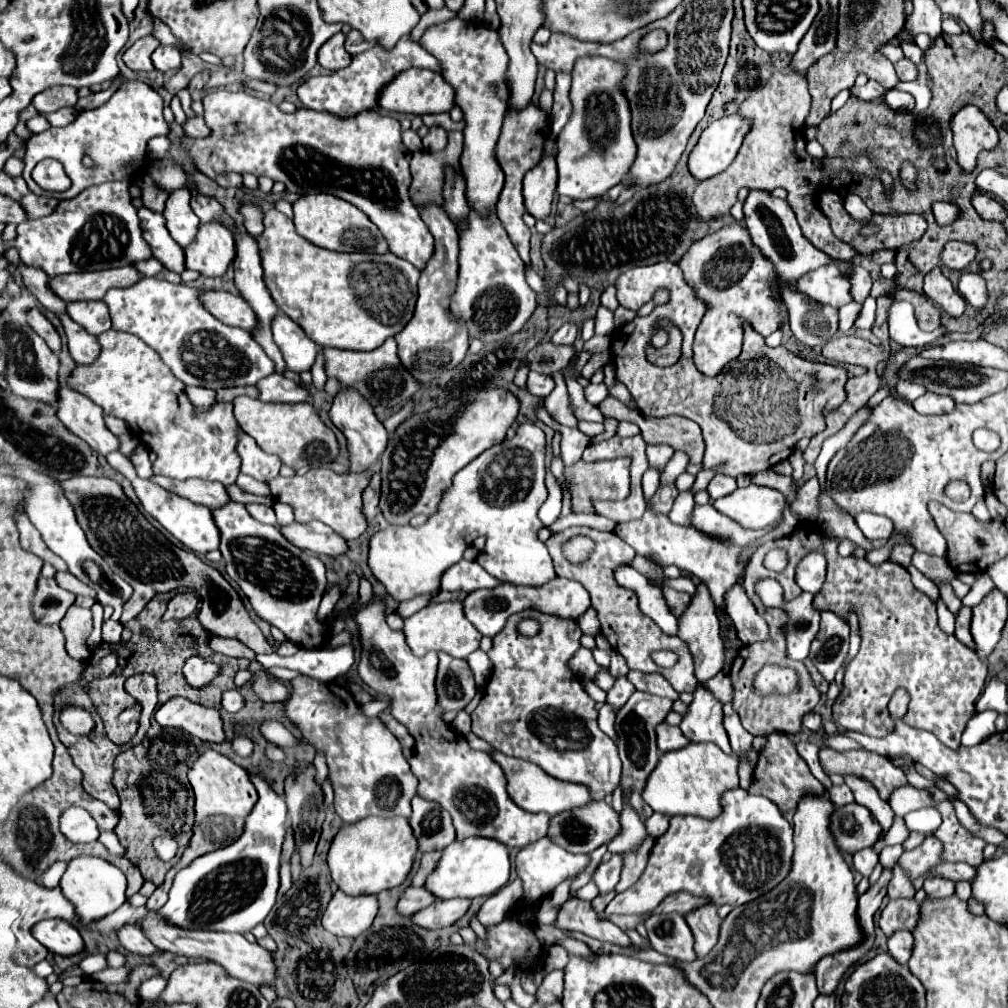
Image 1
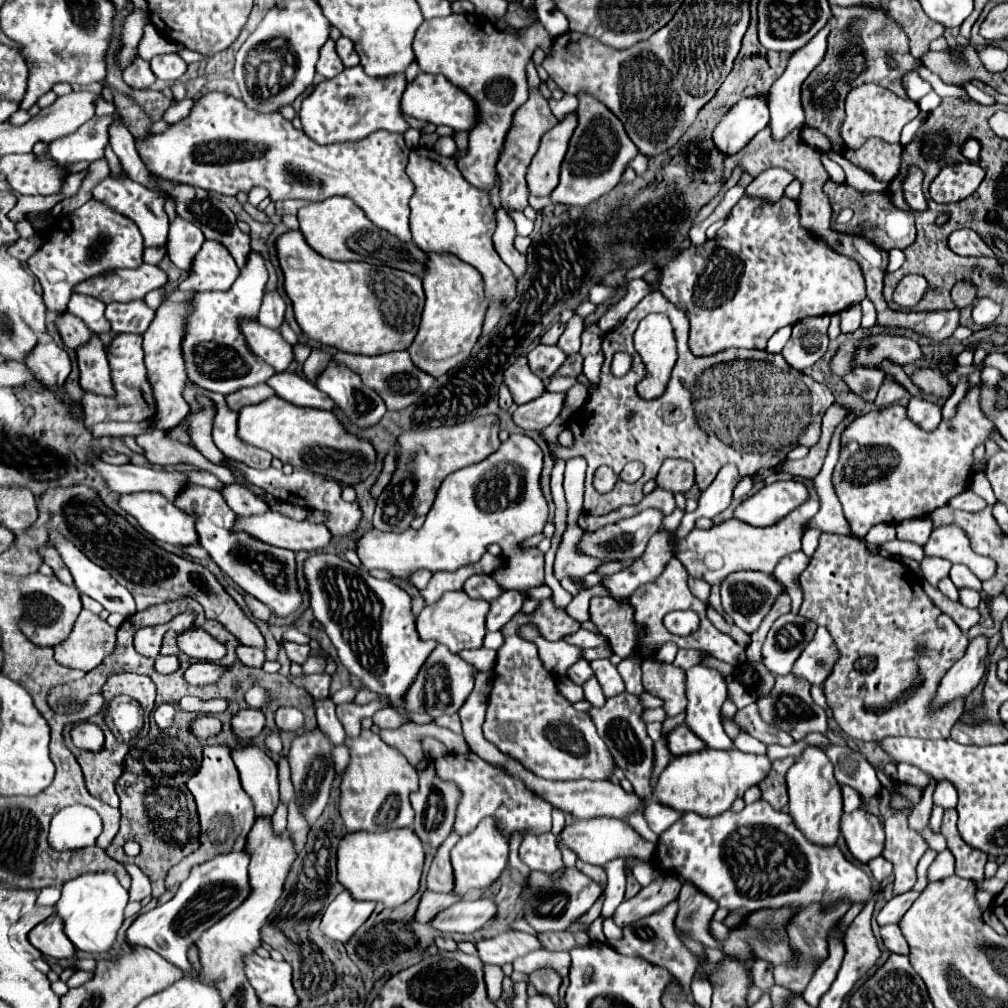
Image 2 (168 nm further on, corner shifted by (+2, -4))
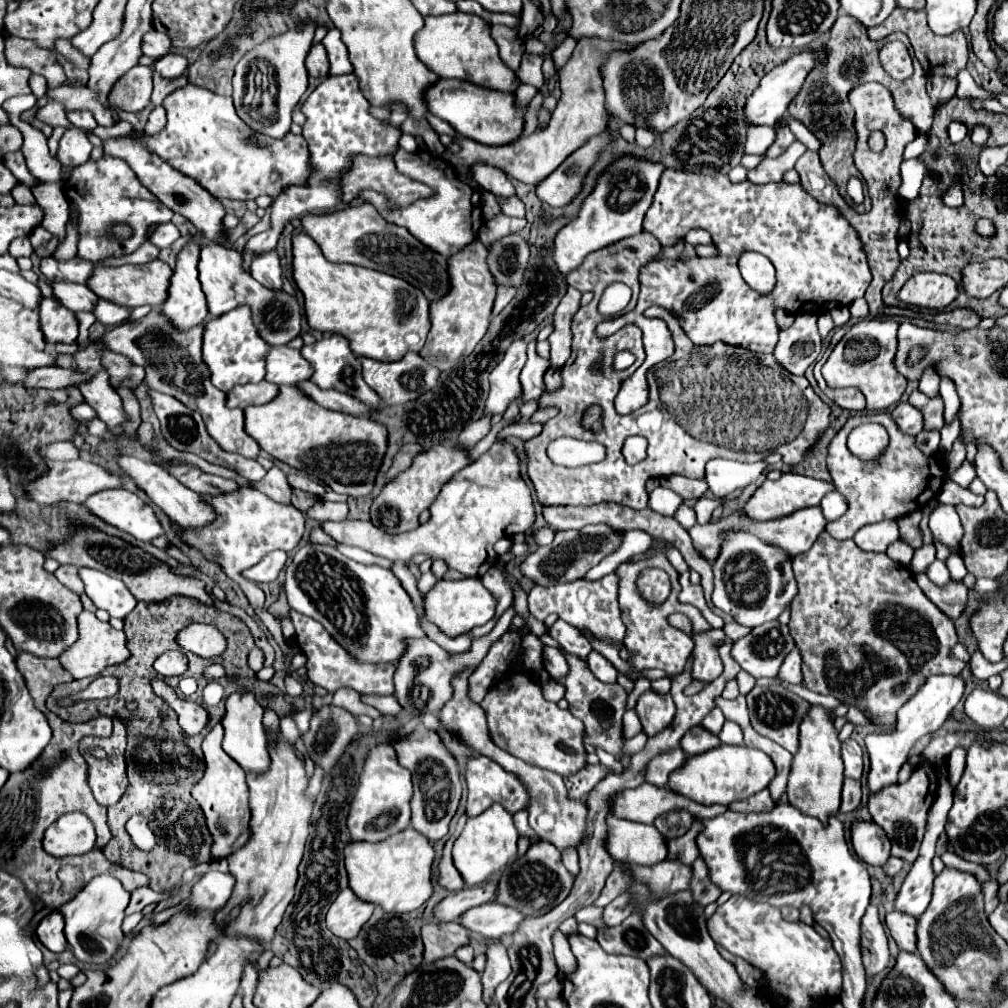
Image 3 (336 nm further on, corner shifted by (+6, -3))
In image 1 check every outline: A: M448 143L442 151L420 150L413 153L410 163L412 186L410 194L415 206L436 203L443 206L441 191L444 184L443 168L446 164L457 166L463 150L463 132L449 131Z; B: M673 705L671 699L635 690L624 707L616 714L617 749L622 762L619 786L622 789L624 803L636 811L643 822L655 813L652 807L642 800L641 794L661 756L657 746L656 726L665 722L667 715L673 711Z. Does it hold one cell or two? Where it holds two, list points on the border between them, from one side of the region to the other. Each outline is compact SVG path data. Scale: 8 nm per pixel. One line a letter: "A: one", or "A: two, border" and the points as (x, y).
A: one
B: one

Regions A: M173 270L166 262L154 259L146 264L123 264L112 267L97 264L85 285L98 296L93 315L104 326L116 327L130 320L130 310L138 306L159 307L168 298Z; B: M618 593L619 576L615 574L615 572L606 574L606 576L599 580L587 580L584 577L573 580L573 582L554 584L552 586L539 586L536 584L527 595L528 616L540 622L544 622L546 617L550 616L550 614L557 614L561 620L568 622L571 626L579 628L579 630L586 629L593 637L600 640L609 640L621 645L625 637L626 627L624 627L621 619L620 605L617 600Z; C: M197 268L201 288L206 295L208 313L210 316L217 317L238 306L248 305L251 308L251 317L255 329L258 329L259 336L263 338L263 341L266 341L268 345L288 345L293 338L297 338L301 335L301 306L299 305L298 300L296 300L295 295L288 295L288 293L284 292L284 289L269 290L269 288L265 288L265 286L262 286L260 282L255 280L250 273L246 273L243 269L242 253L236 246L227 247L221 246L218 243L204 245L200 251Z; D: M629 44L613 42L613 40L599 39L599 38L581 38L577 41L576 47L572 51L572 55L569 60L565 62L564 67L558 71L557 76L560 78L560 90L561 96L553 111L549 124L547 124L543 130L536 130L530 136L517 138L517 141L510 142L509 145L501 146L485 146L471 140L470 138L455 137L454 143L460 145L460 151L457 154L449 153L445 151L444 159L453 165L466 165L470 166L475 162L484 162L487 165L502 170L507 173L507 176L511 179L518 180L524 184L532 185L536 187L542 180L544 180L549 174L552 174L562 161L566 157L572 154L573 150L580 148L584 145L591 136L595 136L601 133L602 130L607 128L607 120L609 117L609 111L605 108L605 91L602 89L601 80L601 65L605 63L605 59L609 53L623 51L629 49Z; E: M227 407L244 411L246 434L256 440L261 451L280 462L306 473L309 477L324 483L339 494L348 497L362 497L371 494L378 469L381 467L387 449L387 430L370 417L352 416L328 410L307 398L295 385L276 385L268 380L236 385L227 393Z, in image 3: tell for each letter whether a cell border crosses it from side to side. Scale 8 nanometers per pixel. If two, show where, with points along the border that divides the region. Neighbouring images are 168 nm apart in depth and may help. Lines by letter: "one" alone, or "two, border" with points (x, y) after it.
A: two, border (99, 299), (112, 301), (117, 305), (127, 306), (130, 309)
B: one
C: one
D: one
E: two, border (279, 385), (277, 393), (272, 399), (265, 403), (250, 405), (243, 410)

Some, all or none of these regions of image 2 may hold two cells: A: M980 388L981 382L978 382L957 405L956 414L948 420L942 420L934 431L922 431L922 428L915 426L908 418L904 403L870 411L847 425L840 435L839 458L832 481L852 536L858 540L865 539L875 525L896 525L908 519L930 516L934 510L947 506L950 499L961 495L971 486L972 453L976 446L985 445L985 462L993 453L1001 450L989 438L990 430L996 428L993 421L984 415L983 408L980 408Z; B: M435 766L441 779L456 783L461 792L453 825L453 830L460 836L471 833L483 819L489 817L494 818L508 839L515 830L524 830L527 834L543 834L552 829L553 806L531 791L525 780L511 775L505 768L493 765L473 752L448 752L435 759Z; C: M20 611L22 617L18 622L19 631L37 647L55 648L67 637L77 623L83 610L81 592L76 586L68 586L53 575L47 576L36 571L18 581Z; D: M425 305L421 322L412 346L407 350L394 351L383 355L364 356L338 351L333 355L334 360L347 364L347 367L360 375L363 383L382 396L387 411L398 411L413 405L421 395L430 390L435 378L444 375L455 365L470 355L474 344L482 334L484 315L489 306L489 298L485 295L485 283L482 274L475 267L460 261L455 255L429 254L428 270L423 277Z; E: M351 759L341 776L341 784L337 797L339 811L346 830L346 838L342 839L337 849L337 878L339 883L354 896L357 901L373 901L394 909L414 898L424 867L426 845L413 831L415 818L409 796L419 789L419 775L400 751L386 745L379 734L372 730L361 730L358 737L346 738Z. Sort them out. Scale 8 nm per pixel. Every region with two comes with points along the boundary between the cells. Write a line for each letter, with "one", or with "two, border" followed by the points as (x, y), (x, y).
A: one
B: one
C: one
D: two, border (407, 350), (411, 360), (417, 366), (435, 377)
E: two, border (411, 827), (380, 831), (349, 832)

